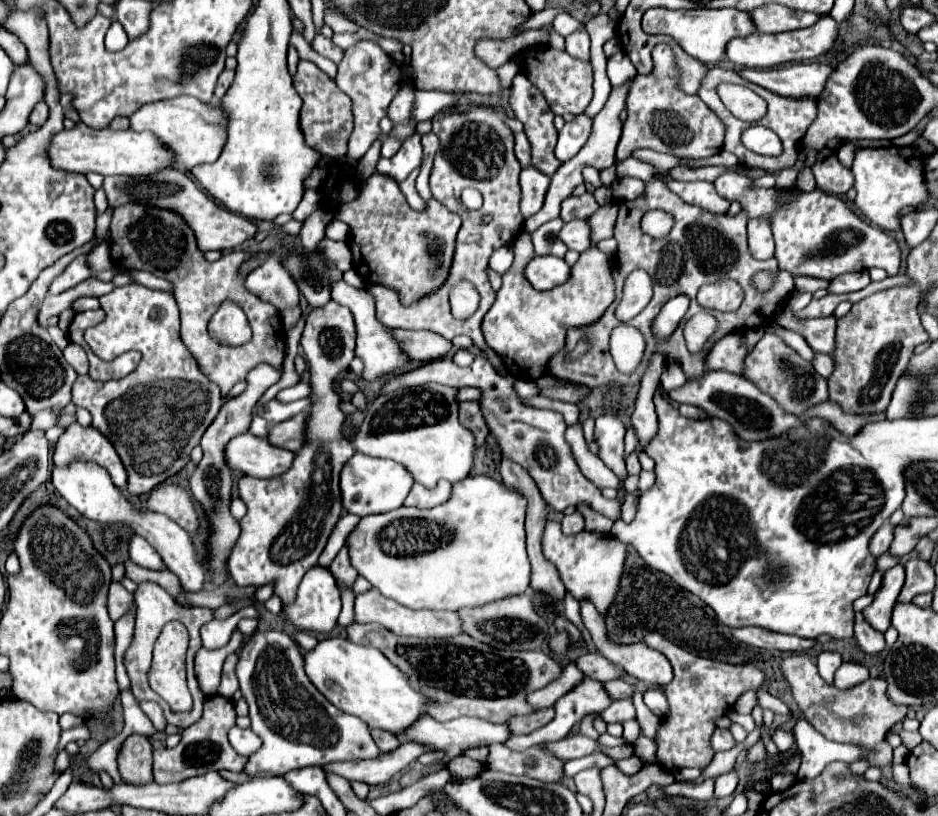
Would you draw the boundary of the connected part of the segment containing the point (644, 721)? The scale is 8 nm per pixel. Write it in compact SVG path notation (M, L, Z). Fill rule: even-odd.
M636 690L634 694L636 694L636 696L634 696L634 706L636 706L636 720L638 720L638 724L640 724L640 734L646 736L646 738L652 738L652 736L656 734L658 726L660 726L660 718L654 716L654 714L646 708L646 704L642 702L642 694L640 694L638 690Z

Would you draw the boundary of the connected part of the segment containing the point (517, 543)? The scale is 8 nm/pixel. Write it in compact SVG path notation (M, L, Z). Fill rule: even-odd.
M468 476L452 484L452 494L444 504L430 510L402 506L384 514L366 516L366 544L362 550L350 550L350 562L376 590L414 610L458 610L462 606L480 606L482 602L506 598L508 594L522 594L530 586L524 512L526 500L518 492L506 490L488 476Z

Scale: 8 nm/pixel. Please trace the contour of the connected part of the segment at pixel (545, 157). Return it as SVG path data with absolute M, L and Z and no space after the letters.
M516 74L512 88L510 88L508 102L510 102L510 108L514 112L514 118L524 124L524 134L528 136L530 146L532 146L532 166L536 170L540 170L542 174L552 176L562 166L562 162L554 156L554 146L556 146L556 138L558 138L558 132L556 132L554 122L552 122L554 112L550 110L550 106L546 106L544 98L538 94L538 90L534 90L534 86L522 74Z

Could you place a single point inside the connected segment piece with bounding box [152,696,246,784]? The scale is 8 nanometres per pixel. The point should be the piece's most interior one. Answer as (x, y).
(204, 747)

